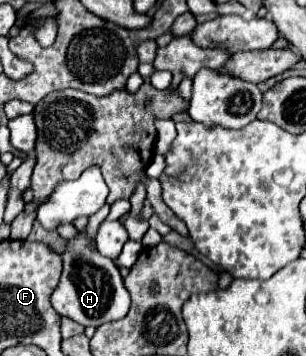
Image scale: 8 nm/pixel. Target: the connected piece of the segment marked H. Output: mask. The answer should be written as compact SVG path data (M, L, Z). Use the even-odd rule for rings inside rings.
M104 205L100 211L96 211L90 219L84 231L80 231L78 237L66 241L66 249L62 253L62 275L56 285L56 289L50 295L50 303L54 311L60 317L70 317L72 321L80 323L82 327L100 327L108 321L116 321L126 317L130 309L130 295L122 283L122 277L118 273L118 267L102 257L96 249L90 247L100 223L106 219L110 207Z

